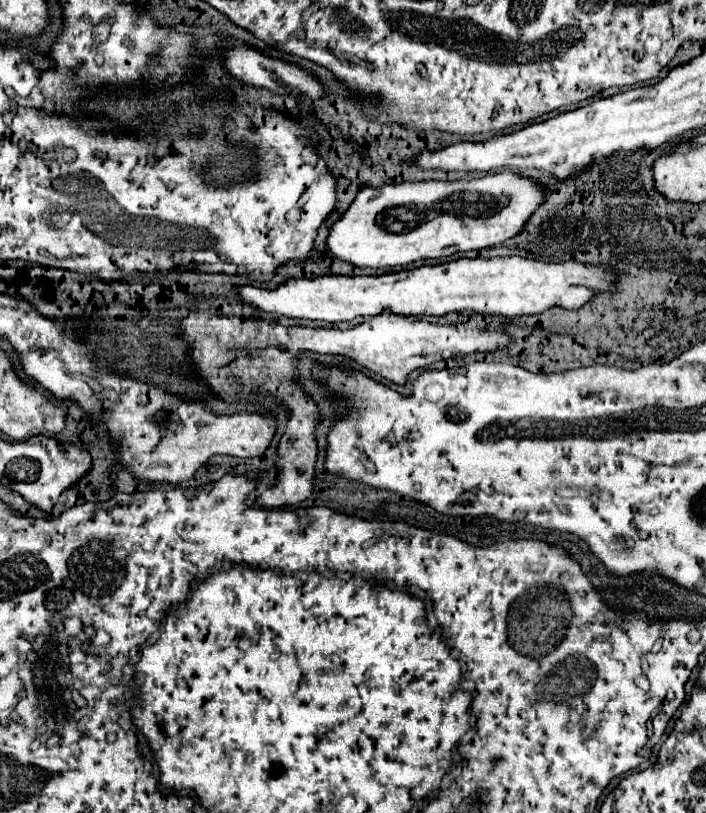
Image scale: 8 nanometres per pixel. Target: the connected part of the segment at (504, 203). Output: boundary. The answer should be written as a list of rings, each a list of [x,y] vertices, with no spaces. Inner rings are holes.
[[[512,172],[492,174],[474,180],[458,182],[402,182],[388,184],[382,188],[362,188],[350,208],[340,216],[338,222],[330,228],[326,248],[342,262],[348,262],[358,268],[386,268],[386,266],[404,266],[416,260],[434,260],[446,258],[466,250],[478,250],[484,246],[494,246],[510,236],[516,236],[524,226],[524,220],[540,204],[540,186],[528,178],[520,178]]]

